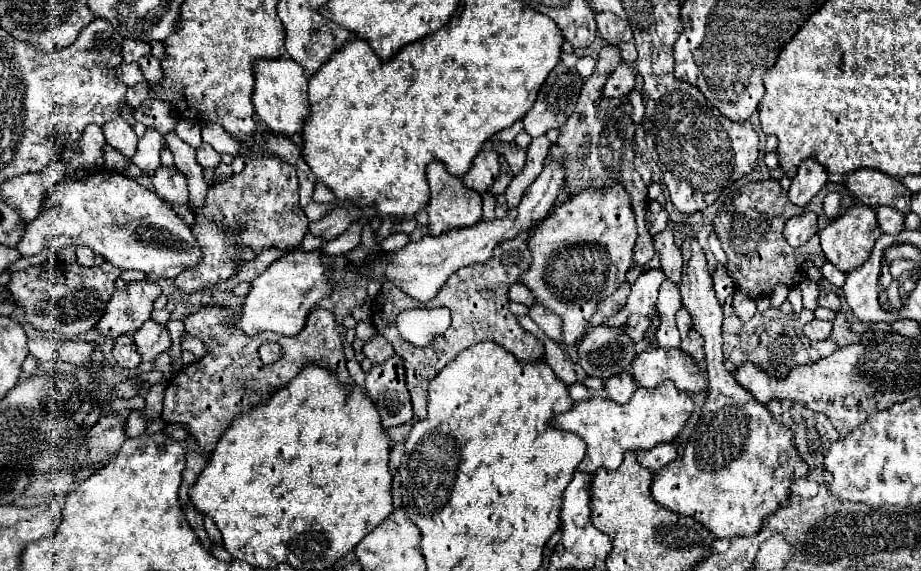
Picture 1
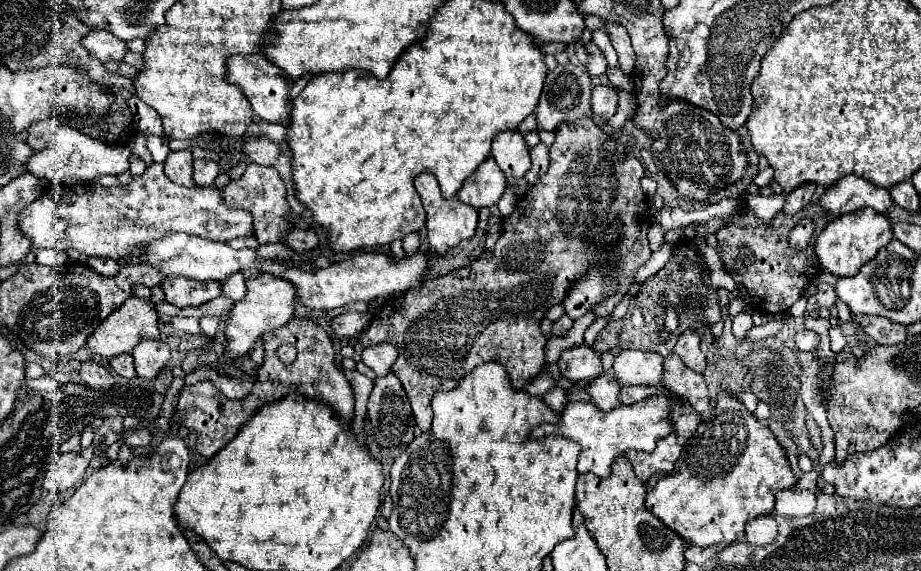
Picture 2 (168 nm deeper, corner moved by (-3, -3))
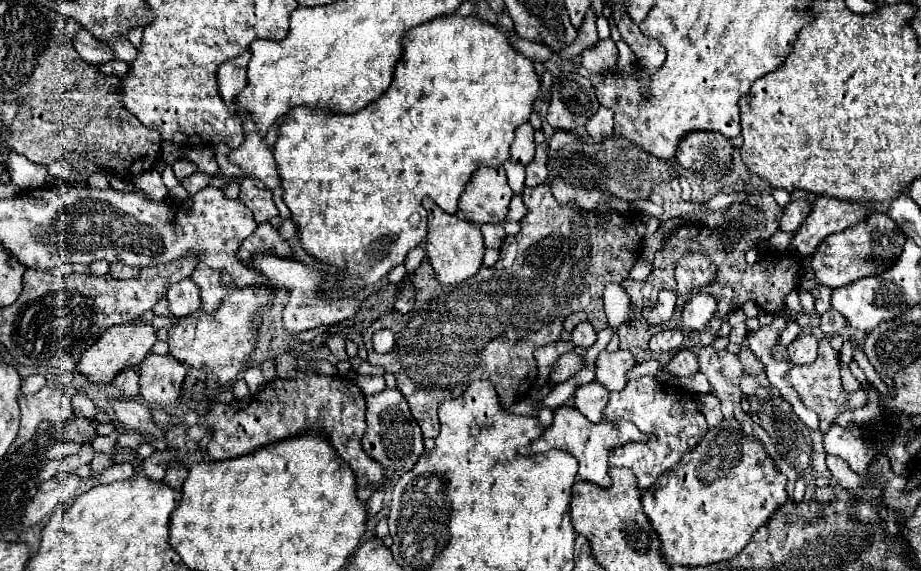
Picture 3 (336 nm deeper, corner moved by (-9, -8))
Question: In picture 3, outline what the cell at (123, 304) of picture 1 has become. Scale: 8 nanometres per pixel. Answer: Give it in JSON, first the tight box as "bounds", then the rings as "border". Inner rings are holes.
{"bounds":[77,322,157,384],"border":[[[139,322],[139,324],[111,326],[107,332],[103,332],[103,336],[99,336],[99,340],[91,348],[83,352],[77,364],[77,372],[83,374],[93,384],[109,384],[123,368],[139,366],[155,342],[157,342],[157,336],[151,324]]]}

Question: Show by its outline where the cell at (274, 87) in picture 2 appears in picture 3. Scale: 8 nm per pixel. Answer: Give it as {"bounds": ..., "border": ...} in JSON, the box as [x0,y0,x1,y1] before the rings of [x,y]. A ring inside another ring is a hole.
{"bounds":[217,52,249,110],"border":[[[243,52],[237,58],[231,58],[225,64],[221,64],[217,70],[219,96],[231,110],[235,110],[235,100],[247,84],[247,64],[249,64],[249,52]]]}

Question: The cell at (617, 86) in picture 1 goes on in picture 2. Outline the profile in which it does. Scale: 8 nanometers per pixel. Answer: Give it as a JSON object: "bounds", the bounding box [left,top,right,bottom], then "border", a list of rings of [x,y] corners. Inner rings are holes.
{"bounds":[591,85,619,119],"border":[[[599,85],[593,89],[591,105],[593,105],[595,115],[609,119],[617,111],[617,103],[619,103],[619,95],[613,85]]]}

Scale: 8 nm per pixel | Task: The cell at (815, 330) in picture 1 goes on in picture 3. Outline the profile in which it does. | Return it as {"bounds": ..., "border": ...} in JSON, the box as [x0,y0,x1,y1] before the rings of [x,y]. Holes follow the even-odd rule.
{"bounds":[787,334,817,364],"border":[[[801,334],[787,346],[787,356],[791,364],[813,364],[817,358],[817,338],[813,334]]]}

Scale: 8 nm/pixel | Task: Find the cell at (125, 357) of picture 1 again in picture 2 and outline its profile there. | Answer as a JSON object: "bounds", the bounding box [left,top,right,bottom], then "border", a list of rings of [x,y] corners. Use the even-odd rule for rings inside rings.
{"bounds":[111,355,135,377],"border":[[[117,355],[111,359],[111,367],[121,375],[121,377],[135,377],[135,367],[133,367],[133,355]]]}

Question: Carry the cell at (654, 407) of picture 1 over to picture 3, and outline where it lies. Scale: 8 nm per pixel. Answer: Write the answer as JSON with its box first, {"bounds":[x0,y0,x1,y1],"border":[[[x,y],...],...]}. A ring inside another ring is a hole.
{"bounds":[523,406,646,488],"border":[[[559,406],[553,412],[553,424],[549,428],[545,428],[545,432],[541,434],[541,438],[535,440],[533,446],[527,446],[523,450],[523,454],[539,454],[539,452],[547,452],[551,448],[565,450],[571,456],[575,456],[577,462],[579,462],[577,478],[593,482],[593,484],[599,484],[603,488],[609,488],[611,486],[611,478],[607,476],[607,458],[609,458],[609,452],[615,446],[623,445],[628,441],[644,440],[646,440],[646,436],[630,421],[619,420],[613,422],[613,424],[611,422],[593,424],[581,412],[577,412],[575,408],[571,408],[571,406]]]}

